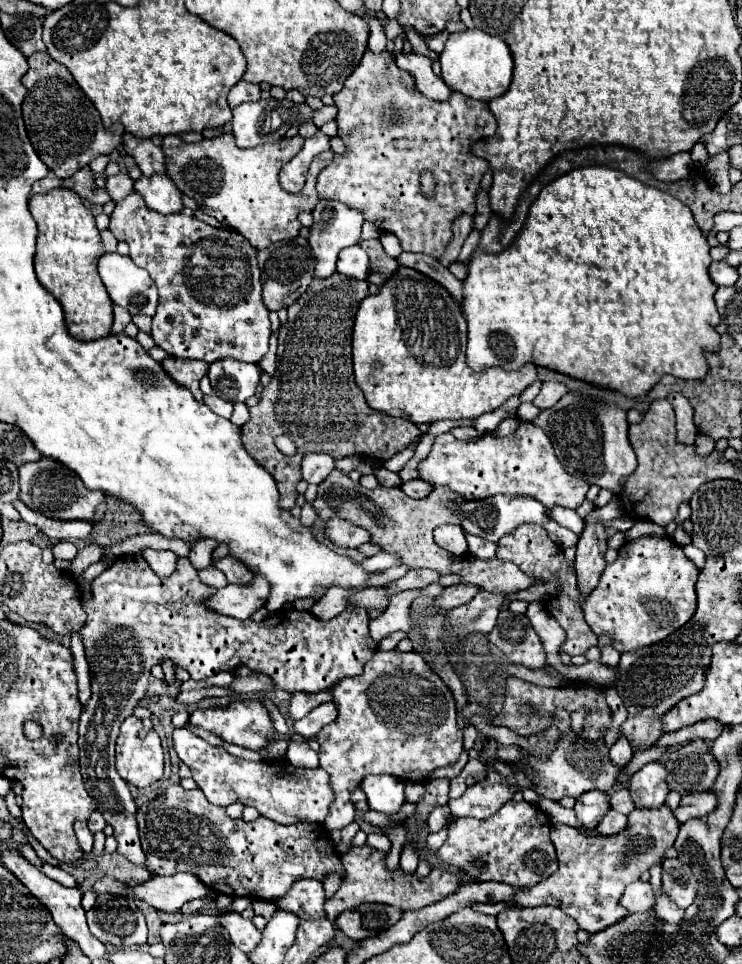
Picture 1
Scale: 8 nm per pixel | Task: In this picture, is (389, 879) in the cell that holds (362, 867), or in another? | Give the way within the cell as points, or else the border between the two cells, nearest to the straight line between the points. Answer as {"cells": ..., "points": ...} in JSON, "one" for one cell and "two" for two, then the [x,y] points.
{"cells":"one","points":[[367,873]]}

